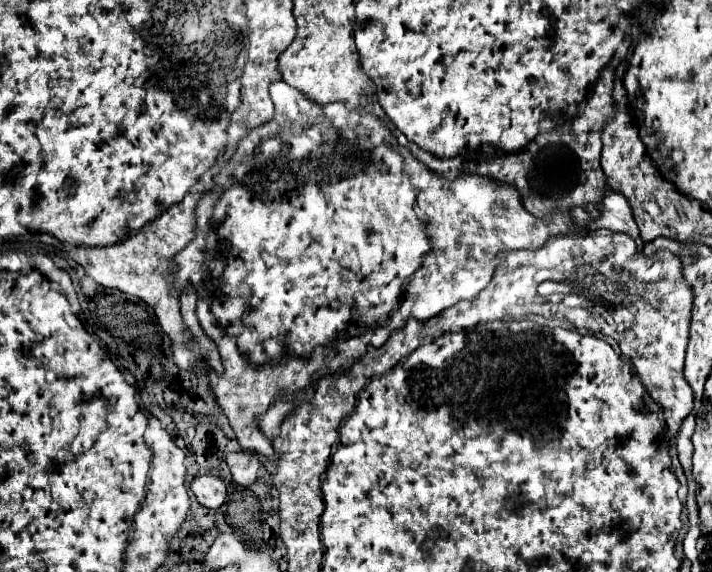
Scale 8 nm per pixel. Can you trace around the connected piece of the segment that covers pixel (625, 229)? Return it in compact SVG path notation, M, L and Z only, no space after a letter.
M611 189L607 191L605 199L601 201L601 217L591 221L589 231L595 231L595 229L609 229L613 233L627 233L637 243L637 249L639 251L643 249L643 239L639 237L639 229L633 219L631 207L621 193L615 193Z

